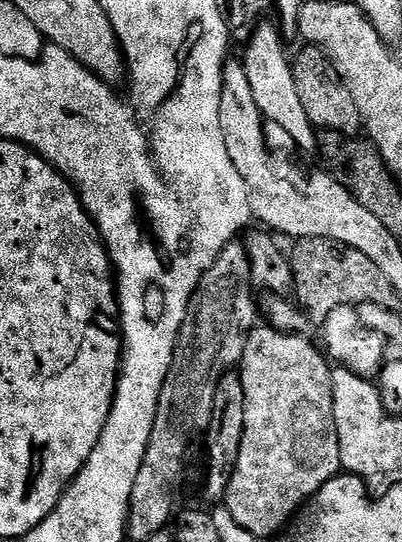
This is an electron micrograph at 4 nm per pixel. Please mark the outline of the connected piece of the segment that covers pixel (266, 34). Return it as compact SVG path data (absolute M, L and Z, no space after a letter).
M258 24L256 31L243 45L243 64L247 79L251 83L251 91L255 95L255 103L259 103L262 118L266 122L274 121L303 152L316 154L319 149L319 137L307 119L307 111L303 111L299 91L295 91L291 57L290 54L285 54L285 45L281 42L283 34L276 24L265 24Z

